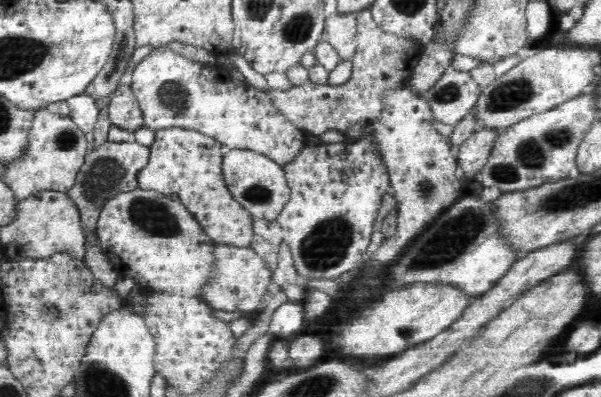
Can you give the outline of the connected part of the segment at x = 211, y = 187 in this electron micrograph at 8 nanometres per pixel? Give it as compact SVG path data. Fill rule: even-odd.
M180 127L155 132L156 139L150 147L147 167L137 175L139 188L168 196L175 193L204 228L205 234L217 244L249 246L254 236L254 218L233 198L225 183L223 145L214 138Z

